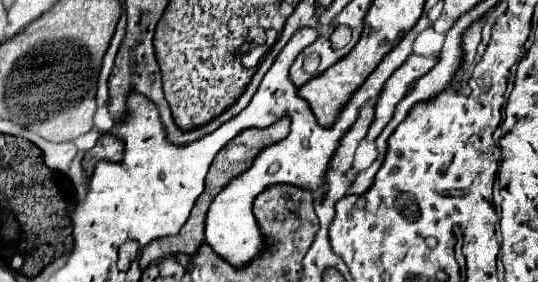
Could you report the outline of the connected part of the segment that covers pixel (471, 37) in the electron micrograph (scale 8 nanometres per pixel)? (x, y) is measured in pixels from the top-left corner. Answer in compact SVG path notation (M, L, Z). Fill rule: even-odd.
M484 18L478 20L478 23L474 23L468 31L465 31L462 41L464 55L473 55L475 60L479 59L477 47L482 40L483 26Z

